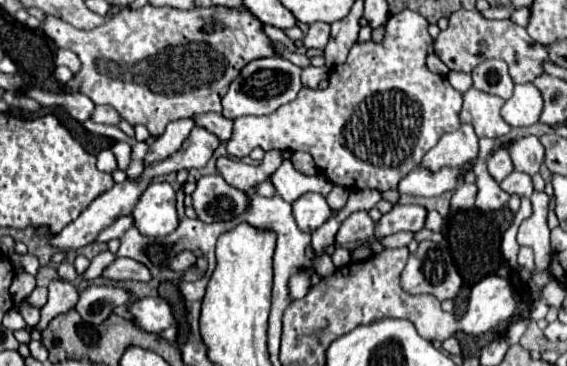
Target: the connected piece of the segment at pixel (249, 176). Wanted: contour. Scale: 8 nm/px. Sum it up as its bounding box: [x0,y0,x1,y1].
[216,151,284,193]

